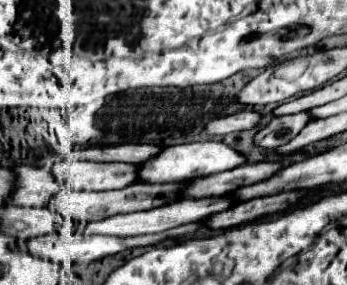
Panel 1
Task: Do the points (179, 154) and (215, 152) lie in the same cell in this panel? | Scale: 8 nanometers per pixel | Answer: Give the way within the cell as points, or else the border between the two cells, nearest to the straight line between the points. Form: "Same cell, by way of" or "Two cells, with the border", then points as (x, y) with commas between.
Same cell, by way of (197, 156)

